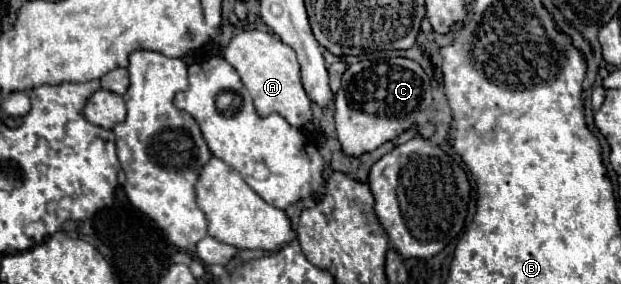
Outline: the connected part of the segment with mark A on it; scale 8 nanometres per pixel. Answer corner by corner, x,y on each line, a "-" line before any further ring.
256,29
242,31
232,37
228,47
224,49
224,59
236,69
244,87
250,91
260,117
278,113
294,127
304,127
308,121
312,121
312,101
308,99
302,87
296,53
292,51
292,47
284,45
276,35

